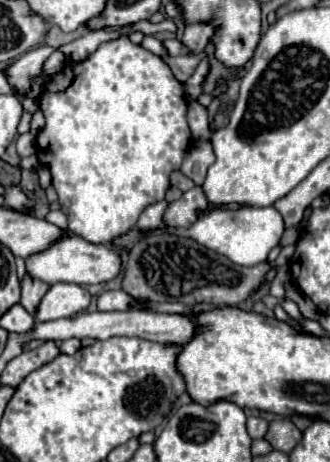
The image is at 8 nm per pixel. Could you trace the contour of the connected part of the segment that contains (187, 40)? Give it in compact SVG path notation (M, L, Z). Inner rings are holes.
M205 21L189 23L185 27L185 33L183 33L181 41L197 55L197 53L203 53L203 49L209 43L209 39L213 37L213 33L215 33L215 27L211 23L205 23Z

